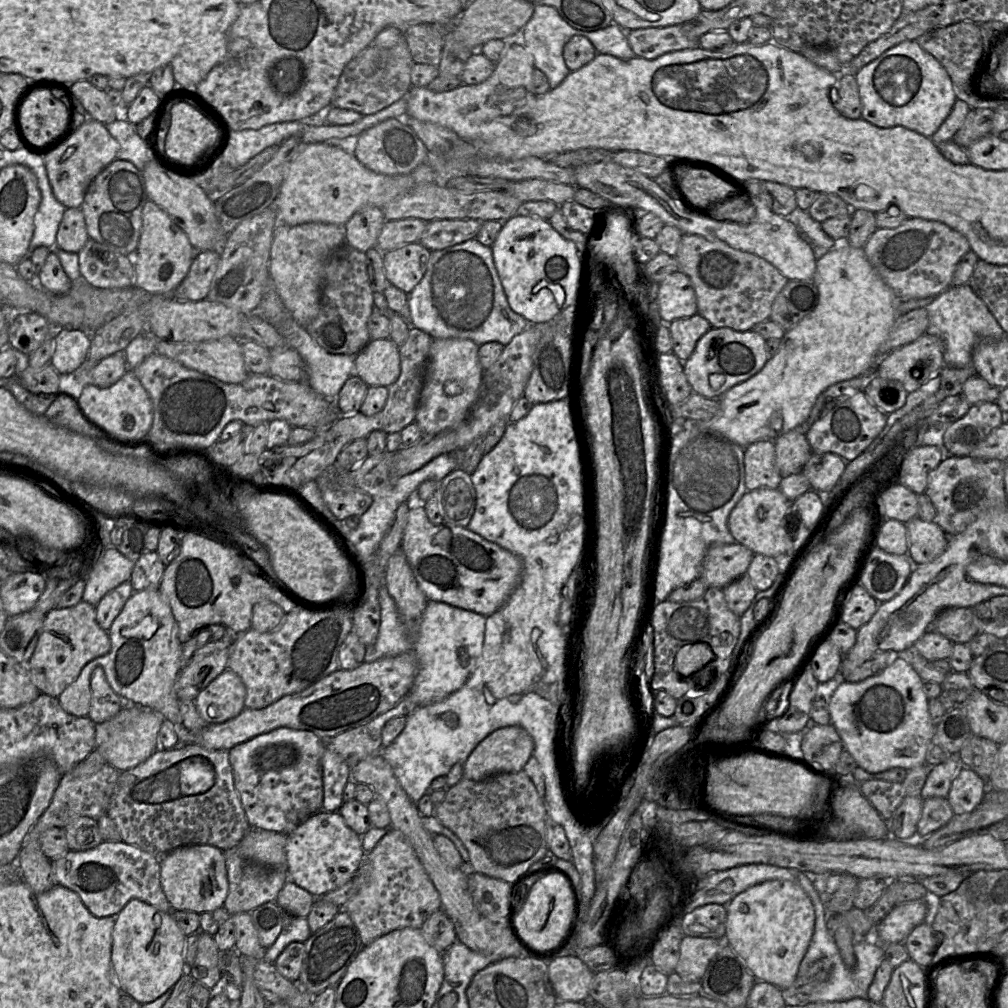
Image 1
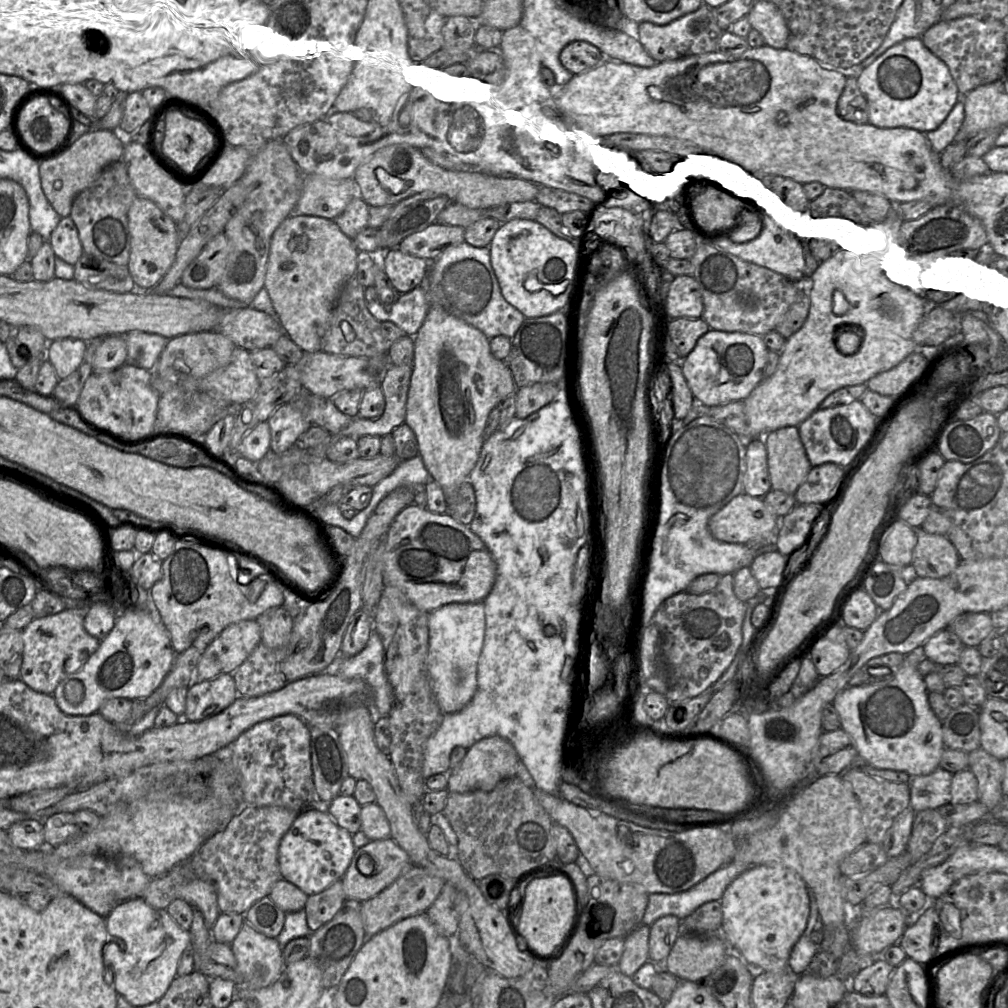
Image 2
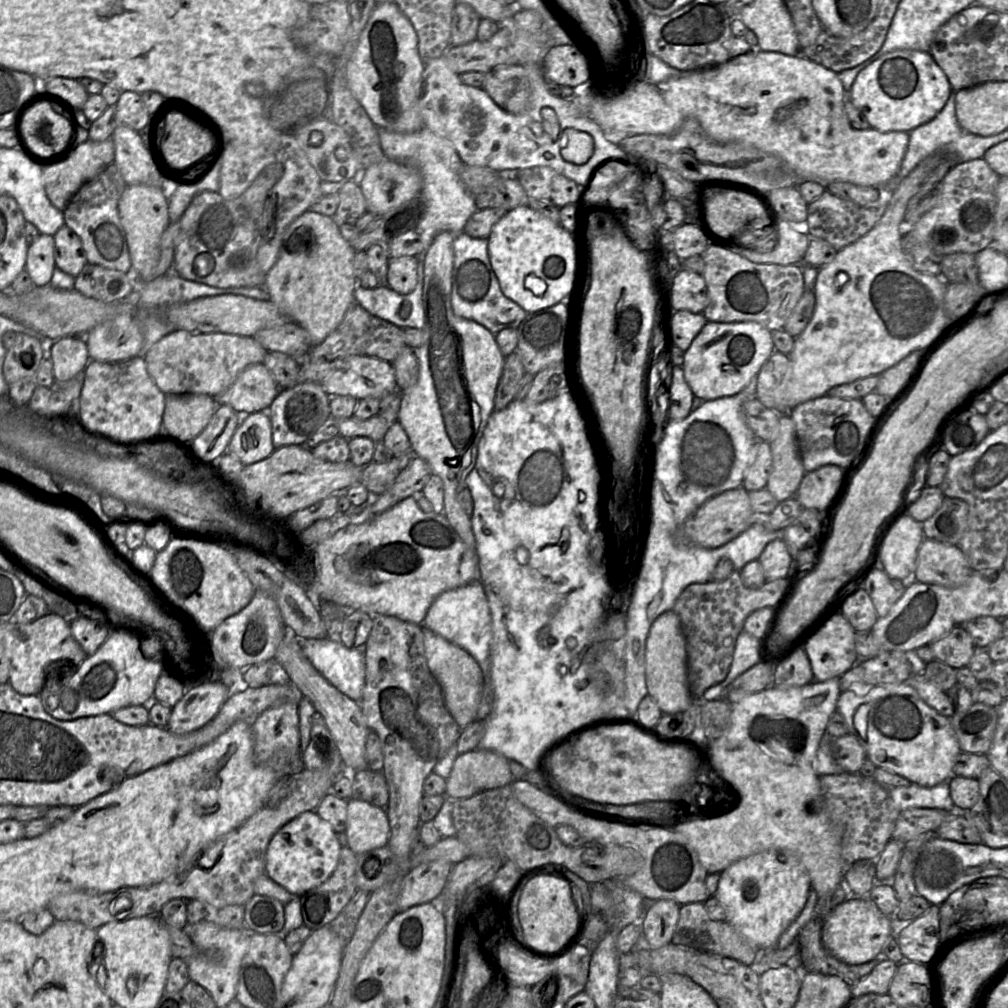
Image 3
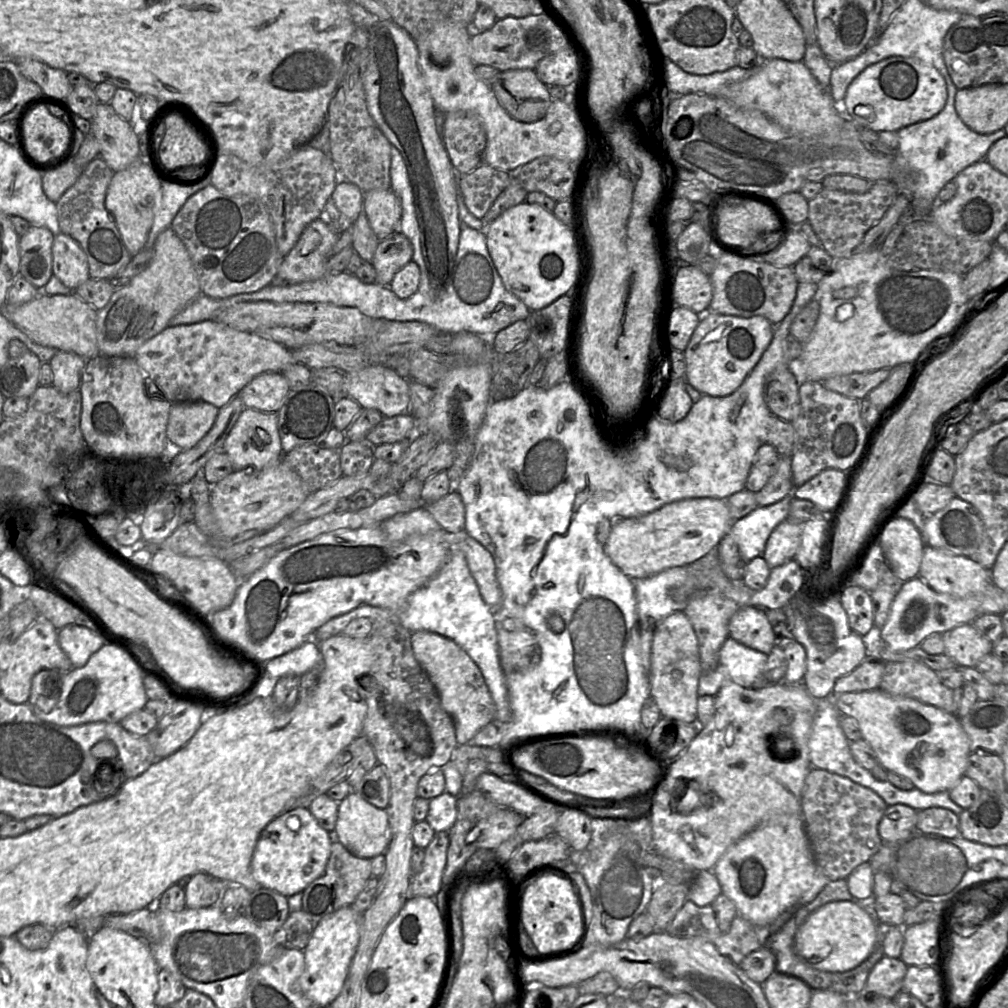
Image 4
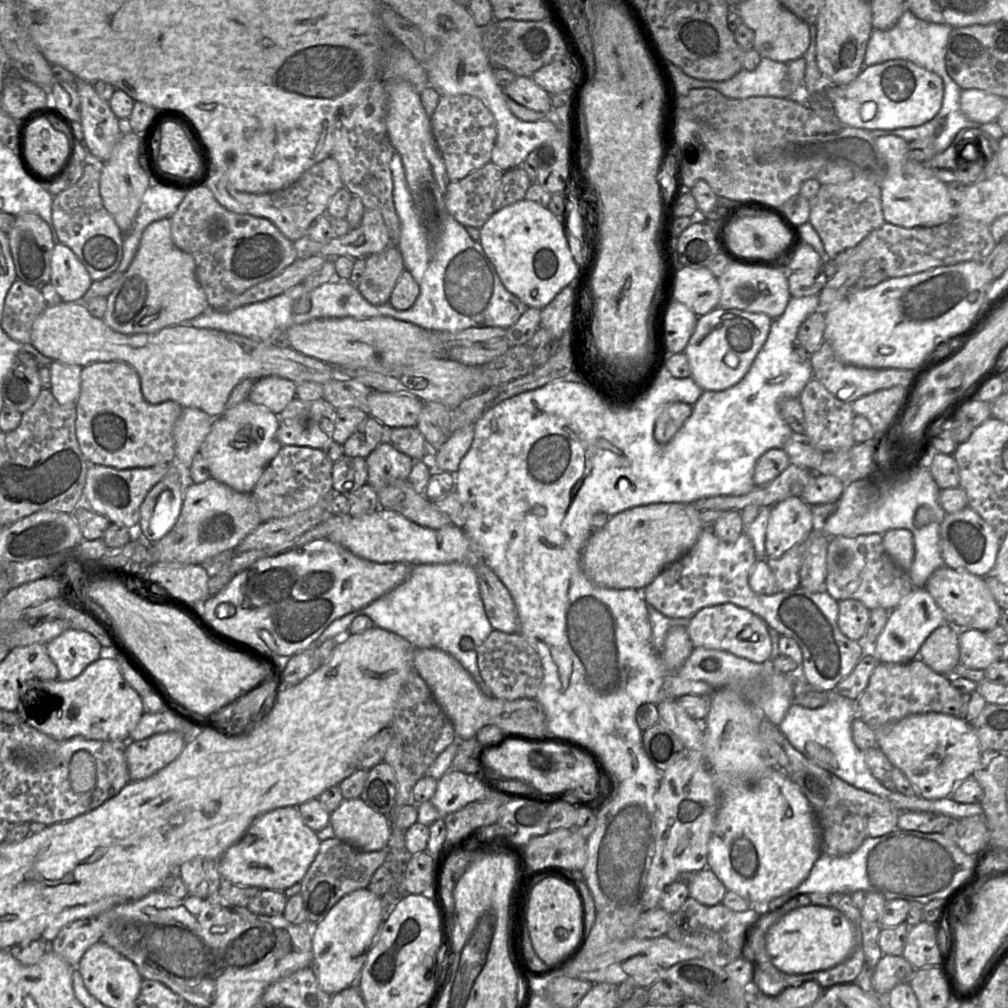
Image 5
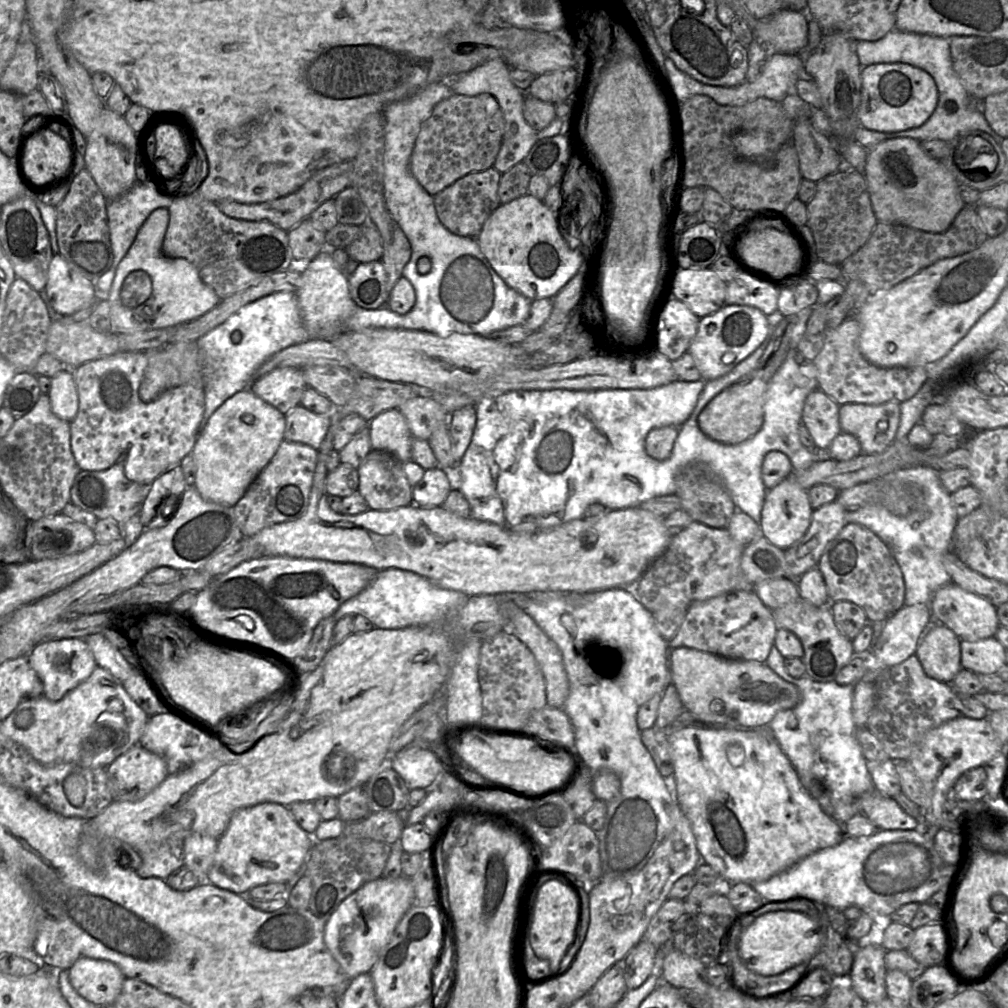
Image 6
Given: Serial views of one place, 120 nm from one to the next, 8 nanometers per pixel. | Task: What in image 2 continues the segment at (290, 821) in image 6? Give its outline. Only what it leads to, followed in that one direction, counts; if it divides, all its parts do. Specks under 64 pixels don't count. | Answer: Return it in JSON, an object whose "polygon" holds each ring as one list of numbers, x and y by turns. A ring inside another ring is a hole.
{"polygon":[[321,805,309,807,299,813,279,845,278,862,282,879,294,884,308,896,318,894,342,879,356,851,352,834,339,826]]}

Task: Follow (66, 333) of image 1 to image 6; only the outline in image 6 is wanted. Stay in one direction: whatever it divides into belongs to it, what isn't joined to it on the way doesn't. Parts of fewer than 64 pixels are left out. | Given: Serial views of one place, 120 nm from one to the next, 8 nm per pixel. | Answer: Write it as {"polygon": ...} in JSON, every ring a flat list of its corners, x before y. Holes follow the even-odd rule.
{"polygon":[[65,368,51,378,51,389,48,395,53,413,62,420,72,422,79,407,73,369]]}

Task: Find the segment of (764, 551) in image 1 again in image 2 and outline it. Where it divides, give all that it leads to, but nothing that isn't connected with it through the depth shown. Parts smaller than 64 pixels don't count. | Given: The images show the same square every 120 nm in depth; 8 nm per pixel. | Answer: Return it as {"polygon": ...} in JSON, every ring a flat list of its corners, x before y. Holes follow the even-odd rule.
{"polygon":[[743,492,733,497,710,518,708,529,711,535,720,542,747,544,750,540,772,531,777,531,778,538,781,518,767,508,762,498,753,497]]}

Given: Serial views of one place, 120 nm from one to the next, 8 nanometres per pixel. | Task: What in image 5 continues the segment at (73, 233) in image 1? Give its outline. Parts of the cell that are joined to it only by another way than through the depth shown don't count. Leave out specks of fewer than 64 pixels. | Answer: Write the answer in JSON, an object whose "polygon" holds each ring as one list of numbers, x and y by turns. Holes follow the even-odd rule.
{"polygon":[[59,242,52,253,50,283,63,302,81,302,93,280,74,252]]}

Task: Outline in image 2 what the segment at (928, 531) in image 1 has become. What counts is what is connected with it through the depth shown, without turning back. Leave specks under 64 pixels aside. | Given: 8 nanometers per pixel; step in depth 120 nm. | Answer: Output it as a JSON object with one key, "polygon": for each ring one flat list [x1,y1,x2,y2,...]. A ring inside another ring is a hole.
{"polygon":[[916,528,917,544,912,554,912,566,922,578,943,578,950,575,961,559,946,535,930,534]]}

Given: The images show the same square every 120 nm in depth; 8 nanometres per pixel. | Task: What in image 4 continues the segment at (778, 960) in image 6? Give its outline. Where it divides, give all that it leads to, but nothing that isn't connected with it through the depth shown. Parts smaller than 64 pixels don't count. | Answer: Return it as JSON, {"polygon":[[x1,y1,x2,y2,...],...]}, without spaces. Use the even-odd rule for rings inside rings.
{"polygon":[[832,901,824,906,820,907,818,910,813,912,809,918,805,921,805,923,799,928,796,939,795,939,795,952,799,957,807,961,813,967,827,972,843,972,847,970,851,970,861,964,873,951,875,946,879,943,879,921,875,922,869,913,861,907,859,904,855,903,854,901]]}

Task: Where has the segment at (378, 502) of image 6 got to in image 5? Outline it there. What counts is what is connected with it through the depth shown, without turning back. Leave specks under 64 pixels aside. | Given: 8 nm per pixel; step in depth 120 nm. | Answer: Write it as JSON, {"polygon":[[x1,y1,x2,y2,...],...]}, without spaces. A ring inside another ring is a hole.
{"polygon":[[385,440,366,458,367,483,377,492,392,481,406,480,414,463,415,460]]}

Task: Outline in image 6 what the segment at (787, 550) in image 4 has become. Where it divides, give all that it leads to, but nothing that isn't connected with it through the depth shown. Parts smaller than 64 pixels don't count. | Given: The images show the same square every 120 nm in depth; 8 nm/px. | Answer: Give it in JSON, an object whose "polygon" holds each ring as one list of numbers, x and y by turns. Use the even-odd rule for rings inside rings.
{"polygon":[[784,479,778,486,767,491,762,510,760,534,772,545,786,550,799,542,806,534,812,520,814,508,811,505,808,491,792,479]]}

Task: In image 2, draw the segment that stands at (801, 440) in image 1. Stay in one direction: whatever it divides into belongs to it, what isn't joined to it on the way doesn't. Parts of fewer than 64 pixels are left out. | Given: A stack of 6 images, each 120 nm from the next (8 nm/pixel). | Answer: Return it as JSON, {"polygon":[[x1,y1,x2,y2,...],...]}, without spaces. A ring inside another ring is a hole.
{"polygon":[[788,426,764,435,772,490,795,494,812,466,798,427]]}

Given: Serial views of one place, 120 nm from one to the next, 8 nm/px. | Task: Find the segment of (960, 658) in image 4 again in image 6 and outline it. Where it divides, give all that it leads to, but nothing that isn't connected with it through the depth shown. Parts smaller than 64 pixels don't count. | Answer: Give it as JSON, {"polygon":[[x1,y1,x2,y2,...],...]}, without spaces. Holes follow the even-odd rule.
{"polygon":[[994,637,961,642,961,666,975,674,997,674,1005,665,1006,648]]}

